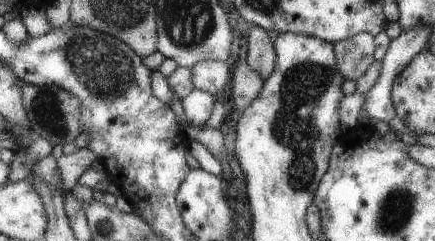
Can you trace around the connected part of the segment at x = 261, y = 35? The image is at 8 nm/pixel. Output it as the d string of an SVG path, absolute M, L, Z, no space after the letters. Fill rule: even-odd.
M259 26L248 28L248 46L245 63L264 80L271 76L274 66L274 49L266 30Z

